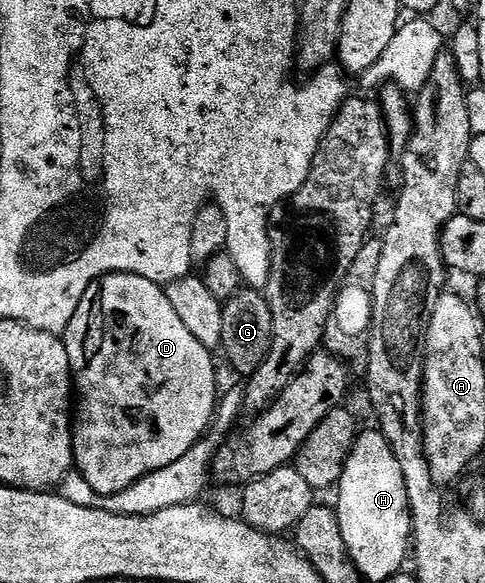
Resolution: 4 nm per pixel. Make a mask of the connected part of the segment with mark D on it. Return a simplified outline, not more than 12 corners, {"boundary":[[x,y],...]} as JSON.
{"boundary":[[105,274],[64,341],[74,466],[119,494],[209,430],[214,362]]}

